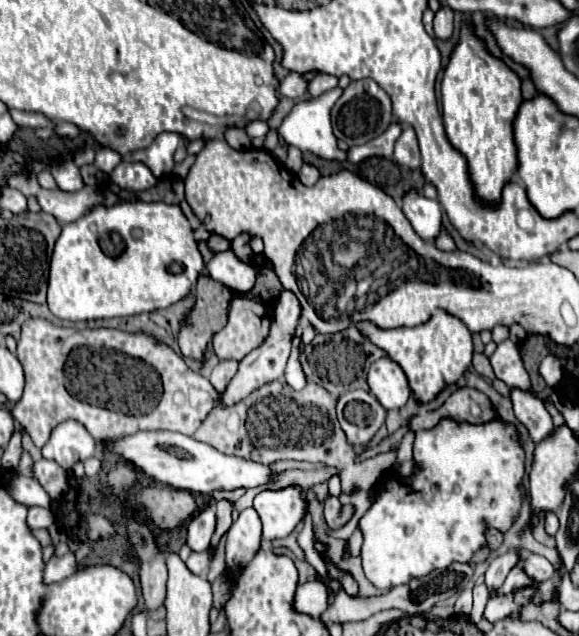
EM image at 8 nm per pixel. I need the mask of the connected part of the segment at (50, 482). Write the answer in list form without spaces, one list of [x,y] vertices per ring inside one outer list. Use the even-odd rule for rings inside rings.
[[[41,459],[35,463],[35,477],[53,499],[59,499],[63,491],[69,487],[67,471],[59,463],[49,459]]]

